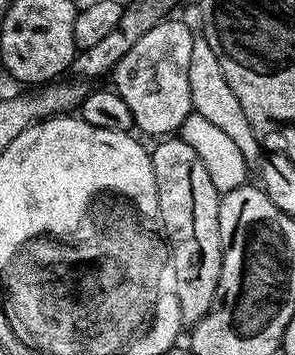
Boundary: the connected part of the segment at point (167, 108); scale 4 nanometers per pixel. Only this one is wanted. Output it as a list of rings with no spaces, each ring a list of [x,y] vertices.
[[[165,17],[150,31],[143,33],[143,37],[139,37],[139,41],[135,41],[131,49],[127,49],[127,57],[123,57],[123,61],[113,67],[112,86],[119,97],[127,101],[133,126],[142,136],[172,136],[180,132],[183,121],[194,114],[188,81],[191,47],[192,30],[180,18]]]

